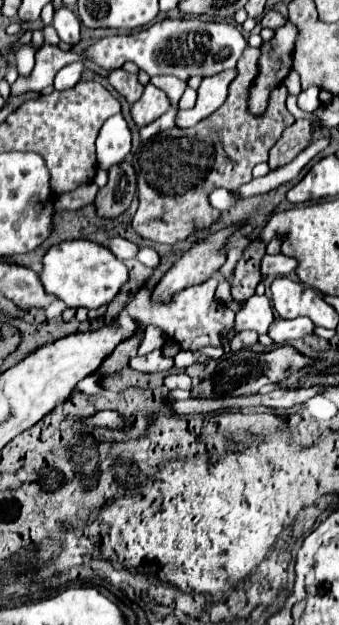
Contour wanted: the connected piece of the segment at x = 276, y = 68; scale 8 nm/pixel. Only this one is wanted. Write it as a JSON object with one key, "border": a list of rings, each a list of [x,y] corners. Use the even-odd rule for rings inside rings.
{"border":[[[287,21],[283,27],[275,29],[273,39],[263,41],[261,45],[261,57],[259,57],[259,73],[249,89],[247,99],[247,111],[253,117],[261,117],[269,105],[271,89],[281,85],[285,77],[293,69],[293,53],[295,53],[295,41],[297,33],[295,25]]]}

